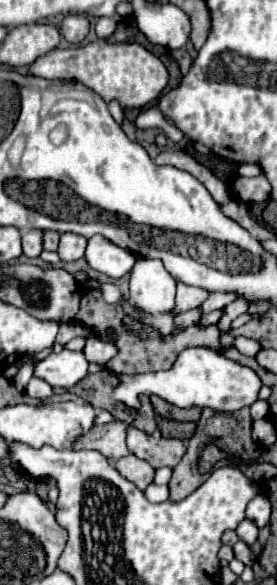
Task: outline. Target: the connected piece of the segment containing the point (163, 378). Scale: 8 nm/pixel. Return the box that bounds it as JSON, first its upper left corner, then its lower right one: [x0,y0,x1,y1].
[112,348,260,412]

